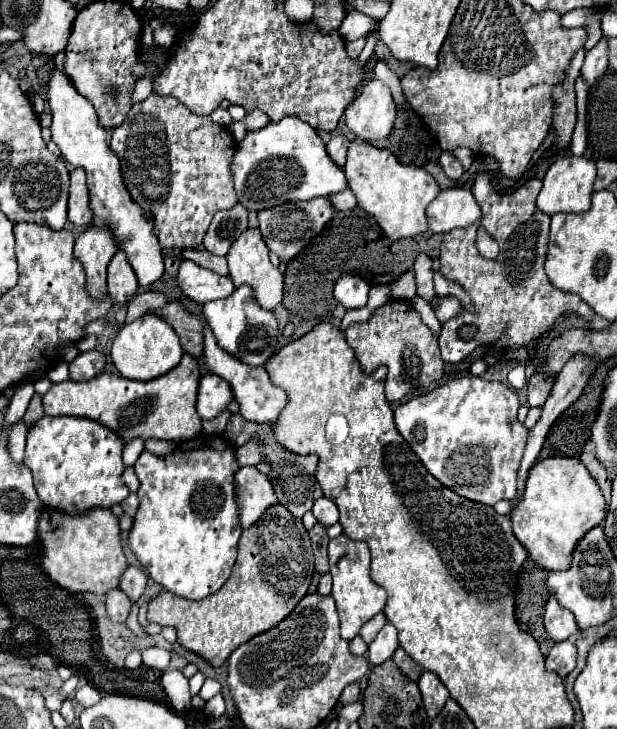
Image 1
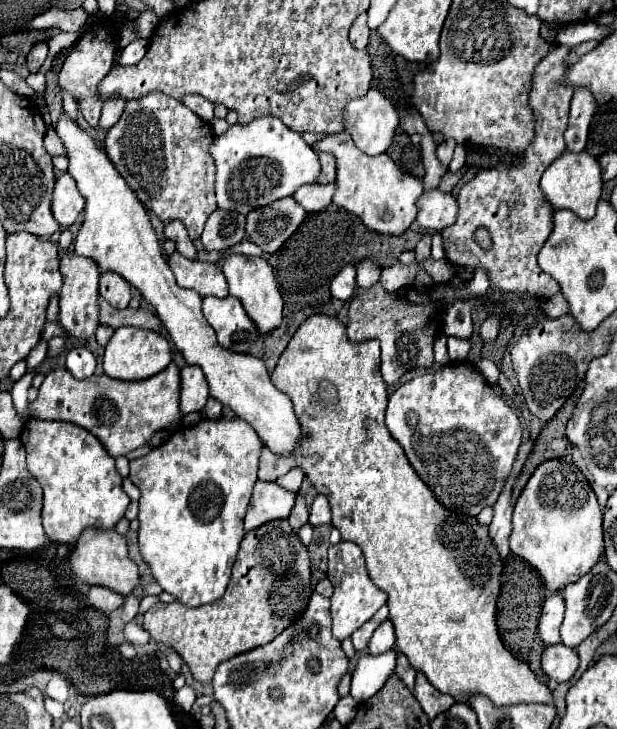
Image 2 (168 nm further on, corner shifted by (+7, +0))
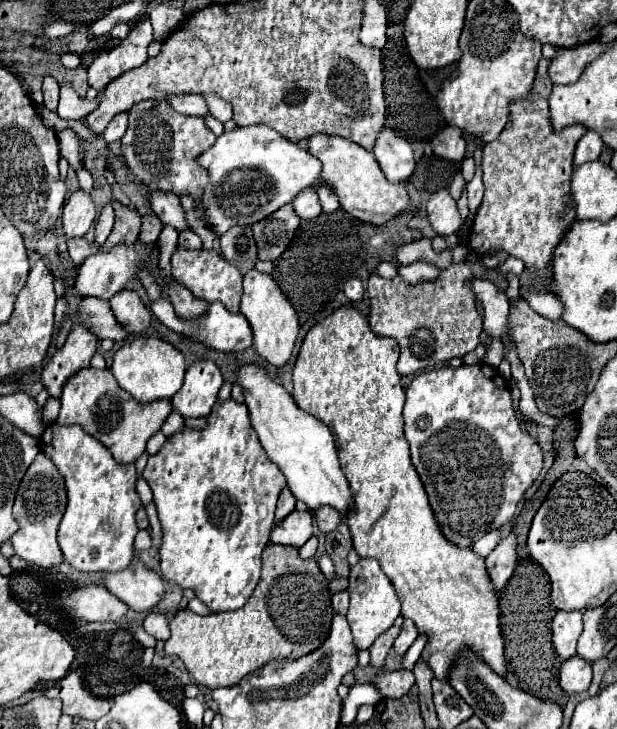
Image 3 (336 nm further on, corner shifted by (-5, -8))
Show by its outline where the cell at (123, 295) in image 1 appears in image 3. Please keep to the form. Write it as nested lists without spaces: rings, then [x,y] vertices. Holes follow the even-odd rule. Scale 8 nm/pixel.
[[[122,289],[120,293],[116,293],[110,299],[110,307],[112,307],[118,323],[124,325],[130,333],[144,331],[152,321],[150,311],[144,307],[142,299],[134,291]]]

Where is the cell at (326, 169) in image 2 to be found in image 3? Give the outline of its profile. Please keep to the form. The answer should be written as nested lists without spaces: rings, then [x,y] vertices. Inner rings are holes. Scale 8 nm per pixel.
[[[318,185],[316,191],[318,191],[318,195],[320,195],[320,203],[322,203],[324,213],[332,213],[332,211],[336,211],[336,209],[340,207],[338,197],[336,197],[336,191],[334,191],[332,187],[328,187],[328,185]]]

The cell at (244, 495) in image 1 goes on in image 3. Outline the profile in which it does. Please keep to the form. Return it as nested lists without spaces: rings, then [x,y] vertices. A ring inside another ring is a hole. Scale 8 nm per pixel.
[[[294,509],[290,515],[284,517],[282,523],[272,527],[270,541],[282,543],[282,545],[290,543],[290,545],[302,547],[310,535],[312,535],[312,515],[308,511]]]

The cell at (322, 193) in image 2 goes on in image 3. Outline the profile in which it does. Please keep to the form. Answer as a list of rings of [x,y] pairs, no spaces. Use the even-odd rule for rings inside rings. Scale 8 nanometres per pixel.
[[[314,187],[304,189],[304,191],[292,201],[292,205],[294,205],[294,211],[298,213],[298,217],[304,219],[304,221],[308,221],[308,219],[312,221],[312,219],[320,217],[320,213],[322,213],[322,209],[320,209],[320,199],[318,199],[318,193],[316,193]]]

